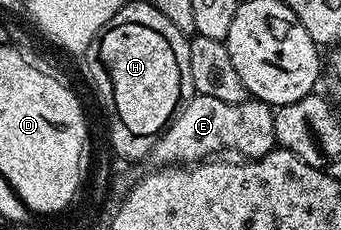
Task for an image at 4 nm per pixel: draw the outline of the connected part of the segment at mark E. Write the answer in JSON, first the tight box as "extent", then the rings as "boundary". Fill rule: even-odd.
{"extent":[152,93,275,164],"boundary":[[[195,93],[174,115],[169,126],[158,135],[152,158],[158,164],[193,164],[213,159],[221,150],[231,150],[231,155],[246,160],[263,158],[275,149],[274,110],[267,102],[247,100],[238,104],[226,104],[213,96]]]}

